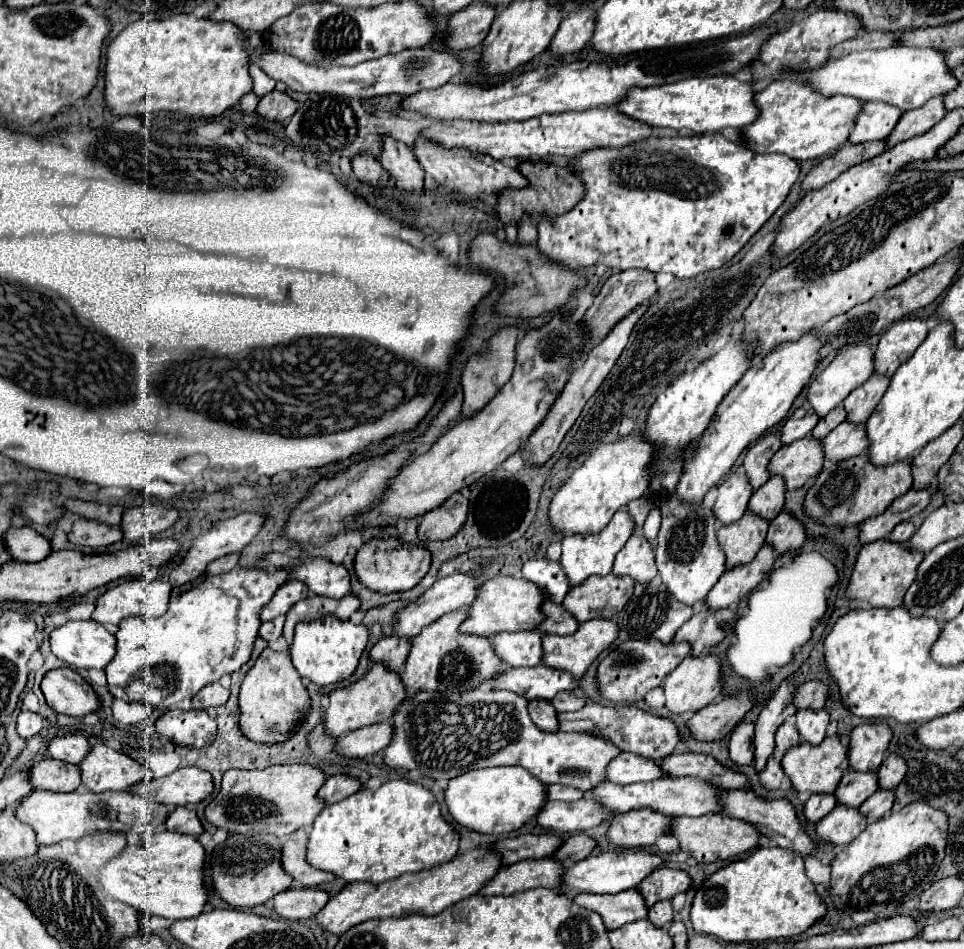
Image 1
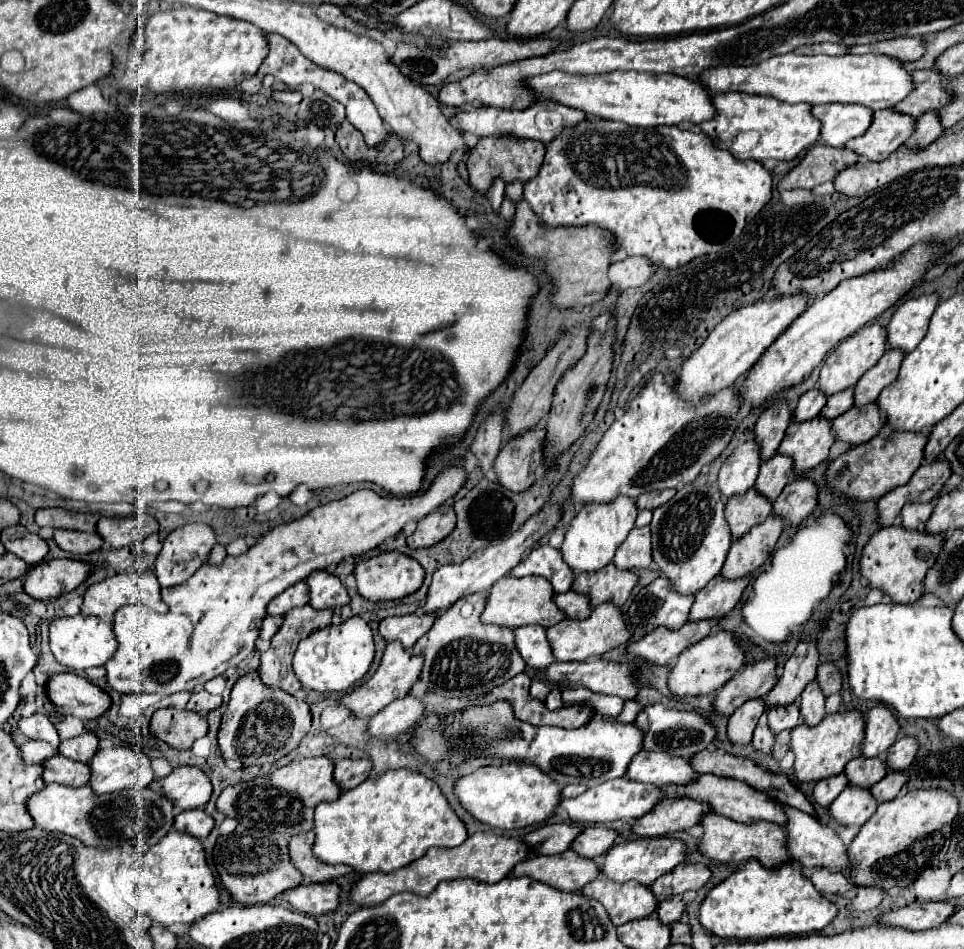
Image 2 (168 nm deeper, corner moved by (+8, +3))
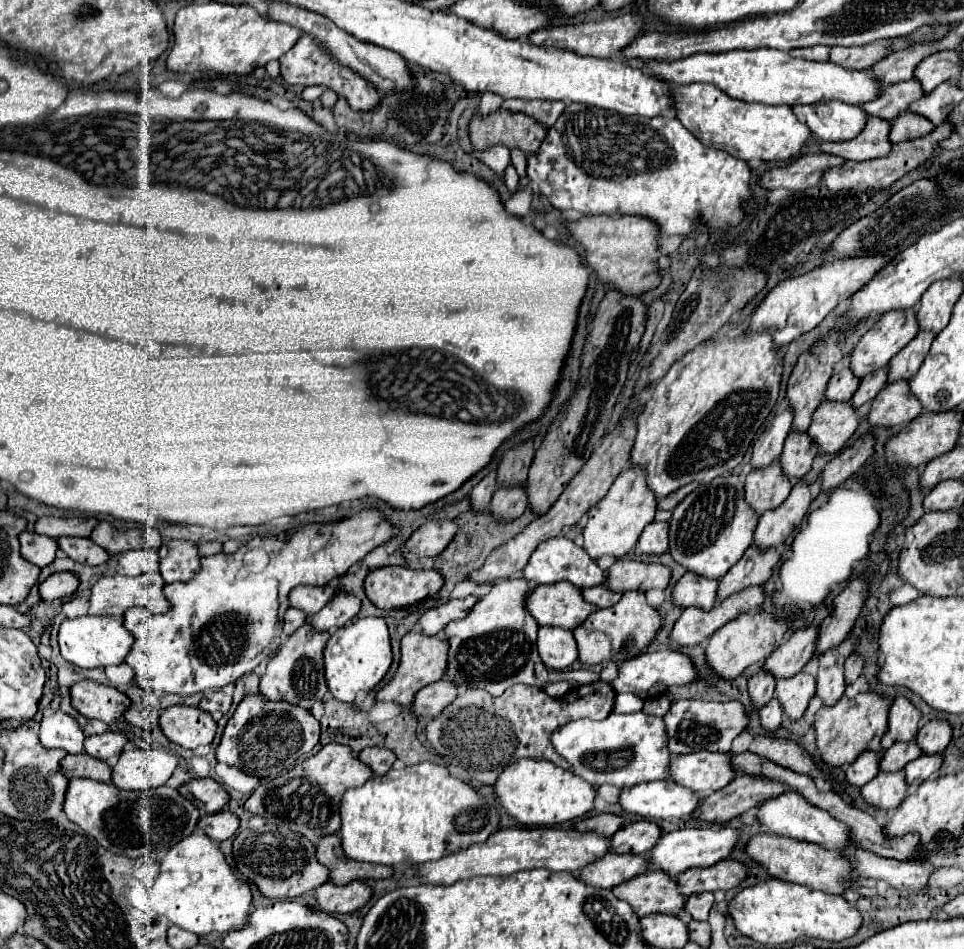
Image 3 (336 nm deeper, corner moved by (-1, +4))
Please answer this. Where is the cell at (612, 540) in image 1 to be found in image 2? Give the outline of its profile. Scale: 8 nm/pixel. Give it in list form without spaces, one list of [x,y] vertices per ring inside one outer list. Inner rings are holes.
[[[618,496],[612,502],[606,504],[594,504],[590,502],[588,506],[584,506],[576,518],[572,520],[564,544],[562,544],[562,554],[564,554],[564,562],[576,572],[592,572],[592,570],[600,570],[606,564],[612,562],[616,548],[626,540],[628,532],[634,528],[634,520],[638,516],[638,508],[636,508],[636,500],[628,498],[628,496]]]

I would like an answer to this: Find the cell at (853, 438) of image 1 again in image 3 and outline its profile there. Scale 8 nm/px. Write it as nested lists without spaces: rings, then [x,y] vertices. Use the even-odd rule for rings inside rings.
[[[897,381],[885,385],[885,391],[873,399],[867,421],[873,427],[893,427],[913,421],[919,413],[921,403],[909,393],[909,383]]]

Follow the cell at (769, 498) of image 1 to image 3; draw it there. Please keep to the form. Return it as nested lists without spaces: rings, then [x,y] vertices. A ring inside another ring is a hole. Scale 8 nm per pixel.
[[[791,431],[785,439],[783,453],[779,457],[783,475],[787,475],[789,479],[801,479],[803,475],[809,473],[815,455],[817,455],[817,445],[807,437],[807,433]]]

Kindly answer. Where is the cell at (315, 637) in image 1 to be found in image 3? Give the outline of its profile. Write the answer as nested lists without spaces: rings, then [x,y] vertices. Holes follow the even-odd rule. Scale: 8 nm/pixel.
[[[365,617],[339,627],[337,631],[331,633],[325,645],[323,661],[325,661],[325,679],[331,695],[337,701],[353,703],[361,691],[371,691],[383,679],[393,661],[385,621],[381,617]]]

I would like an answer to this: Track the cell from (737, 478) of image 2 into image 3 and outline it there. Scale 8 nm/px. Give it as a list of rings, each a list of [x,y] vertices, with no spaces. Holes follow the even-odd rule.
[[[785,409],[765,427],[765,431],[757,437],[757,441],[753,445],[753,453],[751,453],[751,461],[749,461],[751,469],[767,467],[769,463],[779,459],[783,441],[791,431],[791,421],[793,421],[791,409]]]

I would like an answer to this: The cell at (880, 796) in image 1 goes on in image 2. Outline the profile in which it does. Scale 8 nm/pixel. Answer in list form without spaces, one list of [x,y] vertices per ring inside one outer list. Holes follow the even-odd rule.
[[[888,772],[884,776],[884,780],[880,780],[878,784],[874,784],[870,788],[870,792],[874,794],[876,800],[892,800],[898,796],[898,792],[906,784],[906,780],[908,780],[906,772]]]

